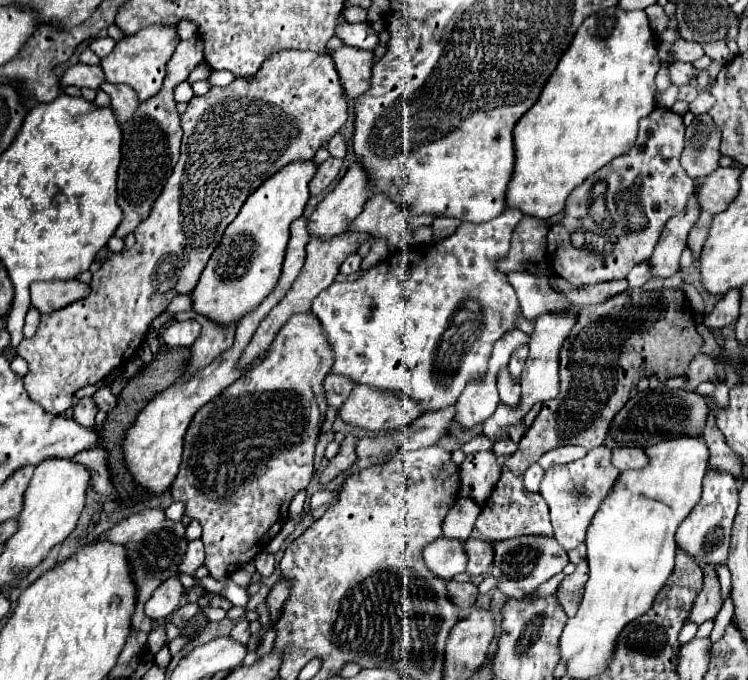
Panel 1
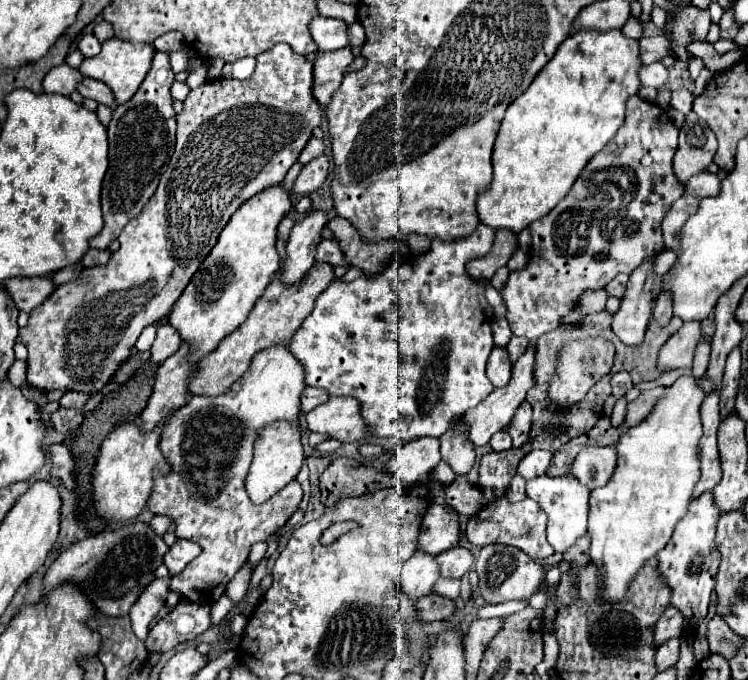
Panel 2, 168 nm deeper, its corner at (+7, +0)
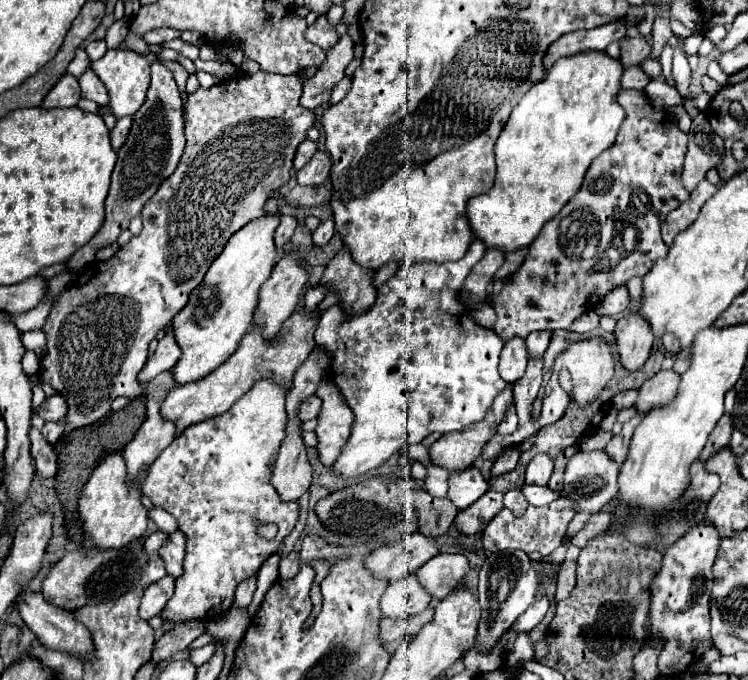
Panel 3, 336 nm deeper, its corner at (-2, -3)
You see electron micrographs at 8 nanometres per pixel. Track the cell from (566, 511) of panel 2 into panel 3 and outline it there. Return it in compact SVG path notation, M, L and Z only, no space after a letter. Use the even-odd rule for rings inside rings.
M529 484L523 486L523 494L529 500L529 504L535 504L535 506L549 504L549 502L559 500L563 496L563 492L555 492L549 486L529 486Z

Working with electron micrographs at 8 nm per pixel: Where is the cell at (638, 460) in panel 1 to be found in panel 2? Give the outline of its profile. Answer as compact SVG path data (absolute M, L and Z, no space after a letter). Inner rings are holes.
M586 447L572 461L568 475L578 479L588 489L596 489L606 485L614 469L616 469L614 447Z

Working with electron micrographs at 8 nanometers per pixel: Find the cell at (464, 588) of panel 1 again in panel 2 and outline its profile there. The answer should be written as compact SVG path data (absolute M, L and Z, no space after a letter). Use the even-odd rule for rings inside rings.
M434 593L422 597L422 601L416 603L416 609L418 609L418 617L426 623L432 623L432 621L442 621L442 619L448 619L454 611L454 603L450 599L444 599L444 597L438 597Z

